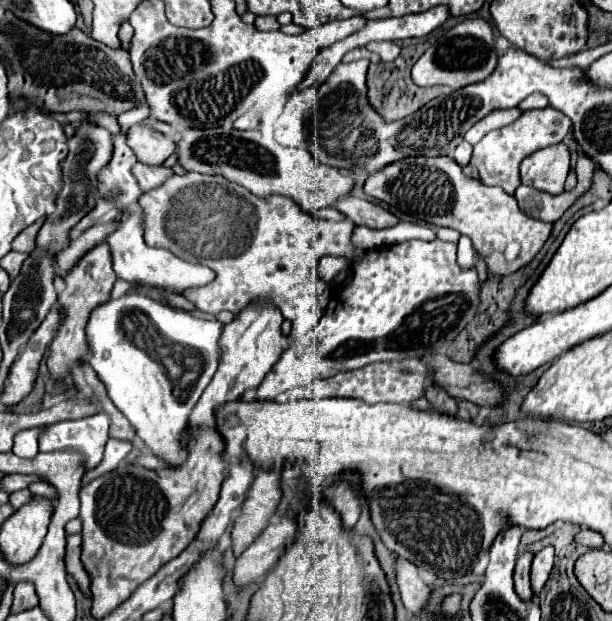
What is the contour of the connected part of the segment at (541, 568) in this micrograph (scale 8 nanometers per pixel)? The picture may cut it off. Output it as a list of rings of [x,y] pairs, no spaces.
[[[543,547],[535,555],[533,565],[531,565],[531,587],[533,587],[533,593],[539,593],[545,587],[551,569],[553,569],[553,547]]]

